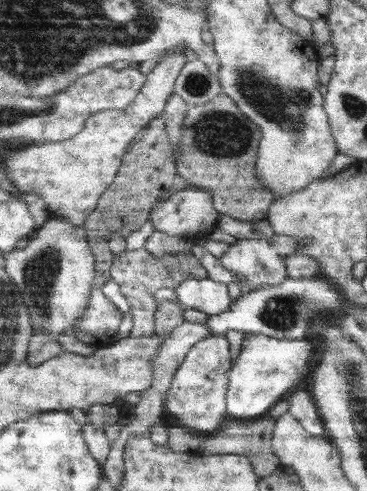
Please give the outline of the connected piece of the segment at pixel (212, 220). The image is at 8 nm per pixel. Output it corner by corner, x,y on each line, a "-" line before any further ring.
195,186
178,190
168,200
157,201
149,212
149,219
155,230
165,232
170,236
189,236
197,232
208,233
217,226
220,213
213,207
211,196

